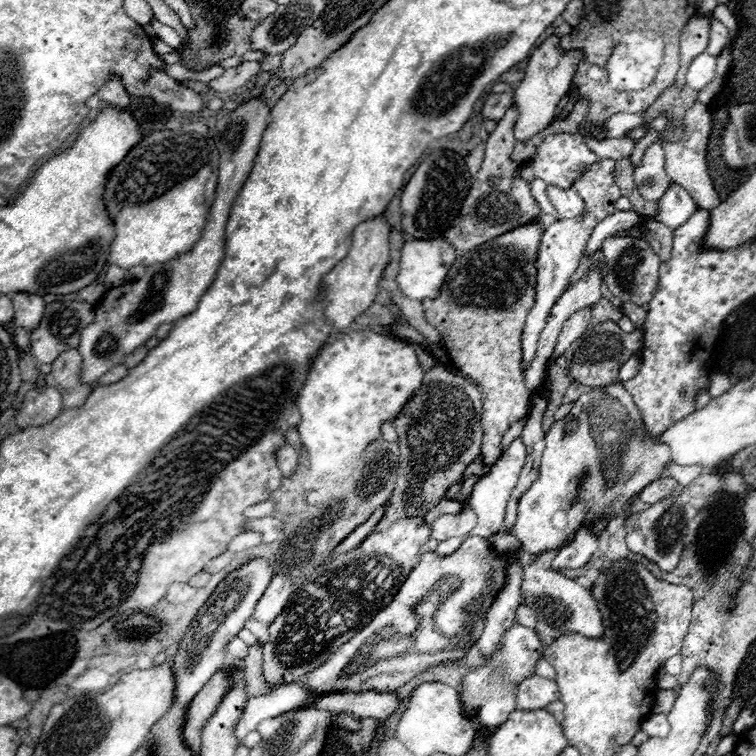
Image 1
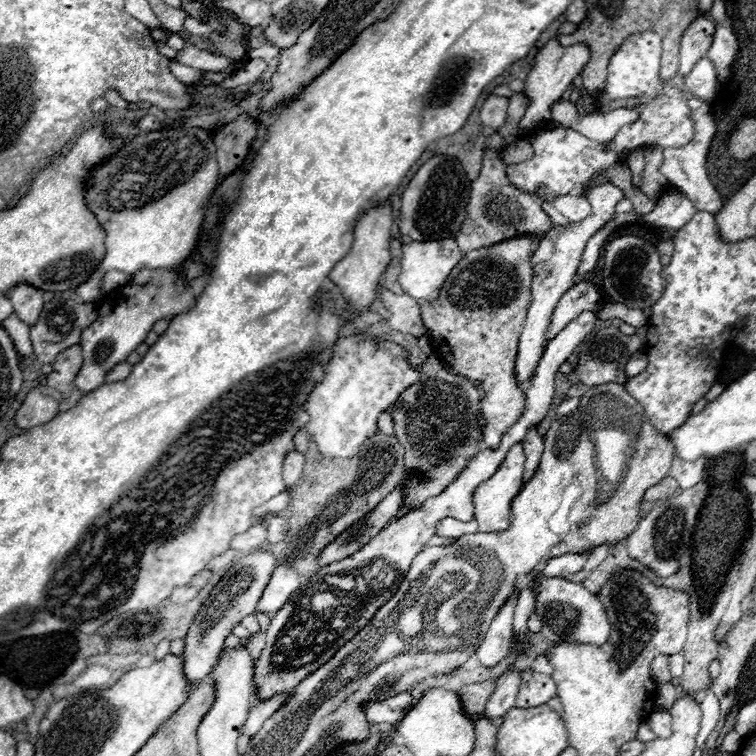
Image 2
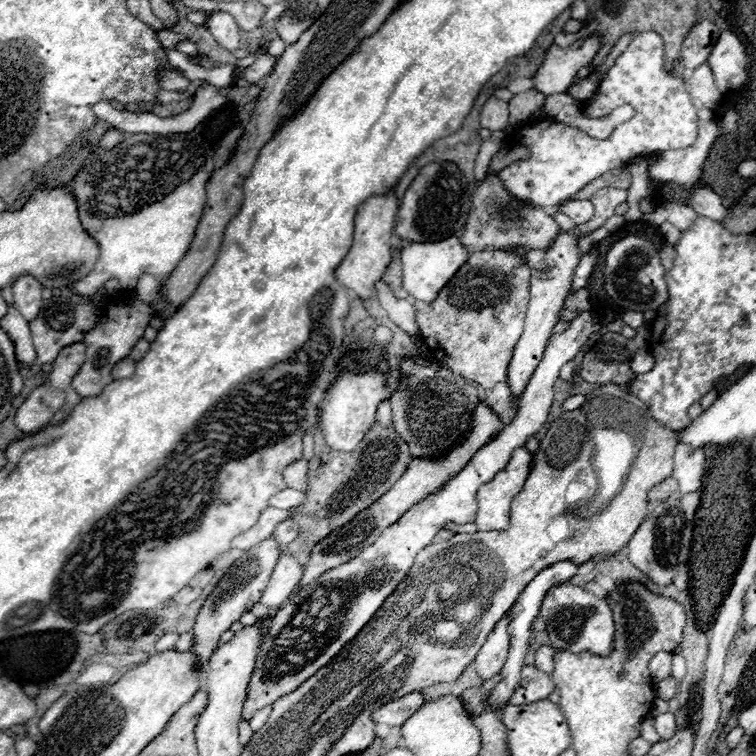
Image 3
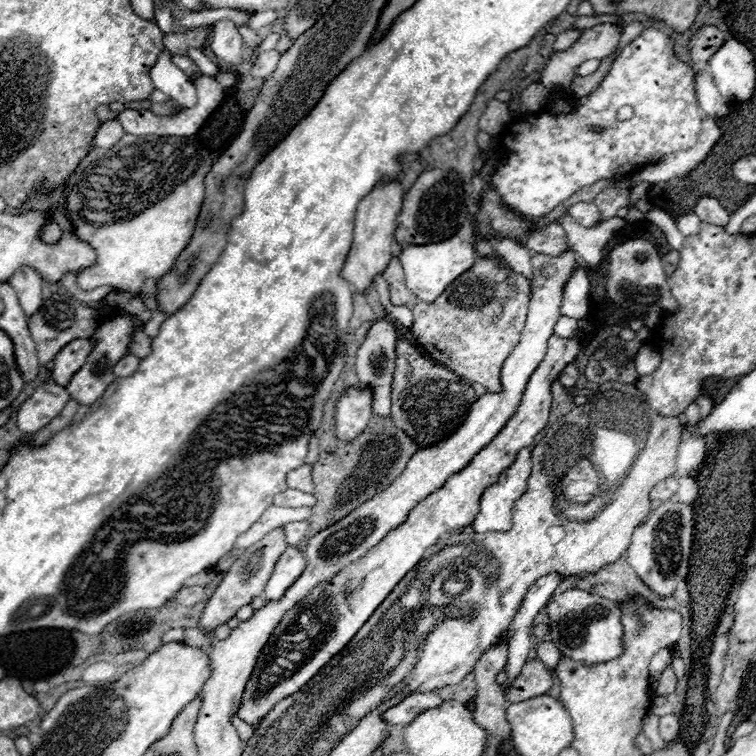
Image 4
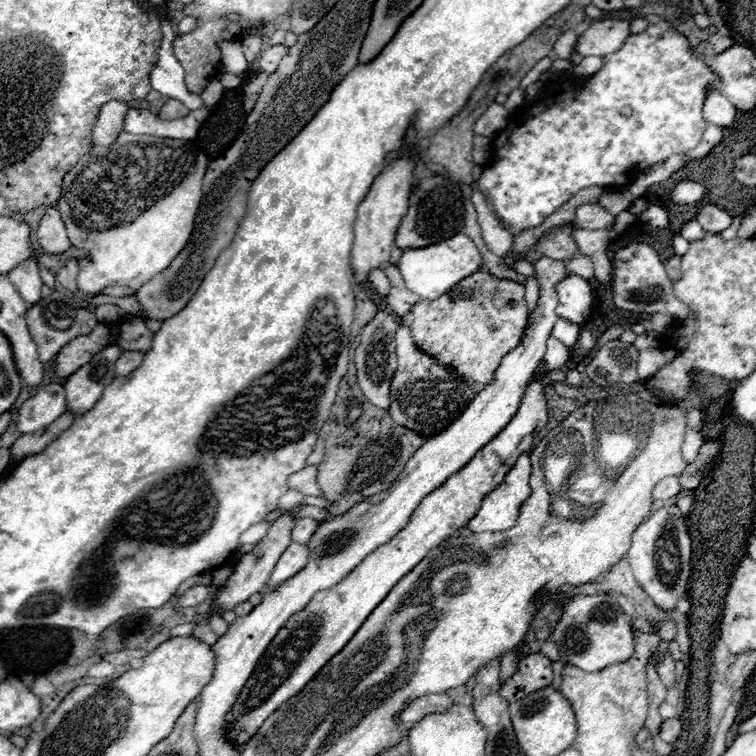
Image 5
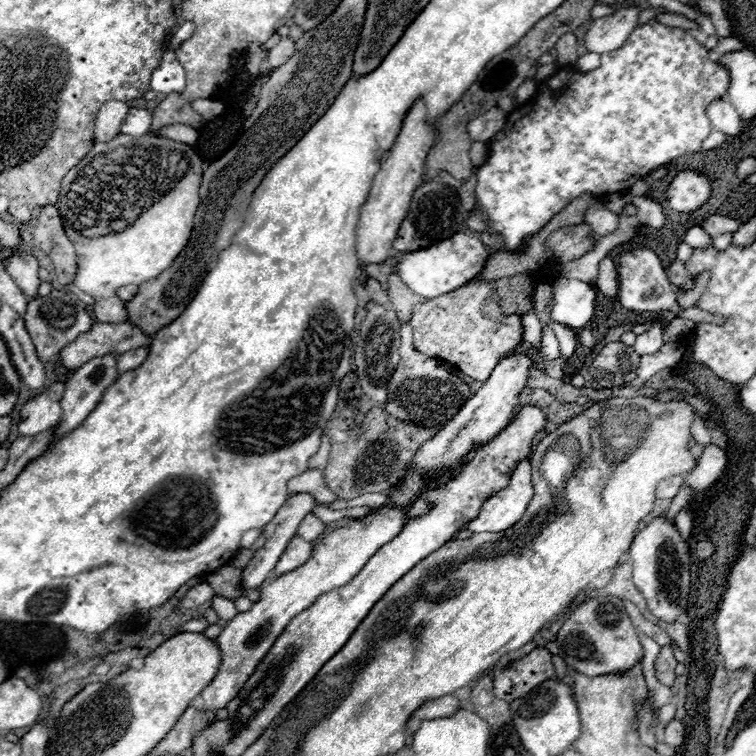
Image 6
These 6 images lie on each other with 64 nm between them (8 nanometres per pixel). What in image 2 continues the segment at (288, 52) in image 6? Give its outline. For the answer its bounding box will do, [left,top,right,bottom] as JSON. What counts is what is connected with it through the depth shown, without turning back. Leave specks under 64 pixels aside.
[220,58,268,88]

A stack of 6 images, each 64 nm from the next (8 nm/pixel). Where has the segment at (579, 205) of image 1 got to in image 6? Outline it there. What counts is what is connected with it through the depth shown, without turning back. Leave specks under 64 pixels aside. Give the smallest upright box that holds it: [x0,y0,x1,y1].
[584,204,620,236]

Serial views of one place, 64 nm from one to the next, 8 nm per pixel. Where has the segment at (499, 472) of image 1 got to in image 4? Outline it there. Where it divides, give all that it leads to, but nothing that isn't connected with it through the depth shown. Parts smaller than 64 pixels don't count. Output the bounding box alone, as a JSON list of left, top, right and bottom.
[472,448,532,532]

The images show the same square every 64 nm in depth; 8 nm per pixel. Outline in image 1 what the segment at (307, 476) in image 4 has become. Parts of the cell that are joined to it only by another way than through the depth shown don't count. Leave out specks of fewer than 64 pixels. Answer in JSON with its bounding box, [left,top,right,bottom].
[278,446,298,478]

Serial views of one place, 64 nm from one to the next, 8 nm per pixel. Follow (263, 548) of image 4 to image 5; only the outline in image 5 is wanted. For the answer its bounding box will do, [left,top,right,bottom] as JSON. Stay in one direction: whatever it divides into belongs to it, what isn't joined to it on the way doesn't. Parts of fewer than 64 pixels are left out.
[212,512,296,612]

